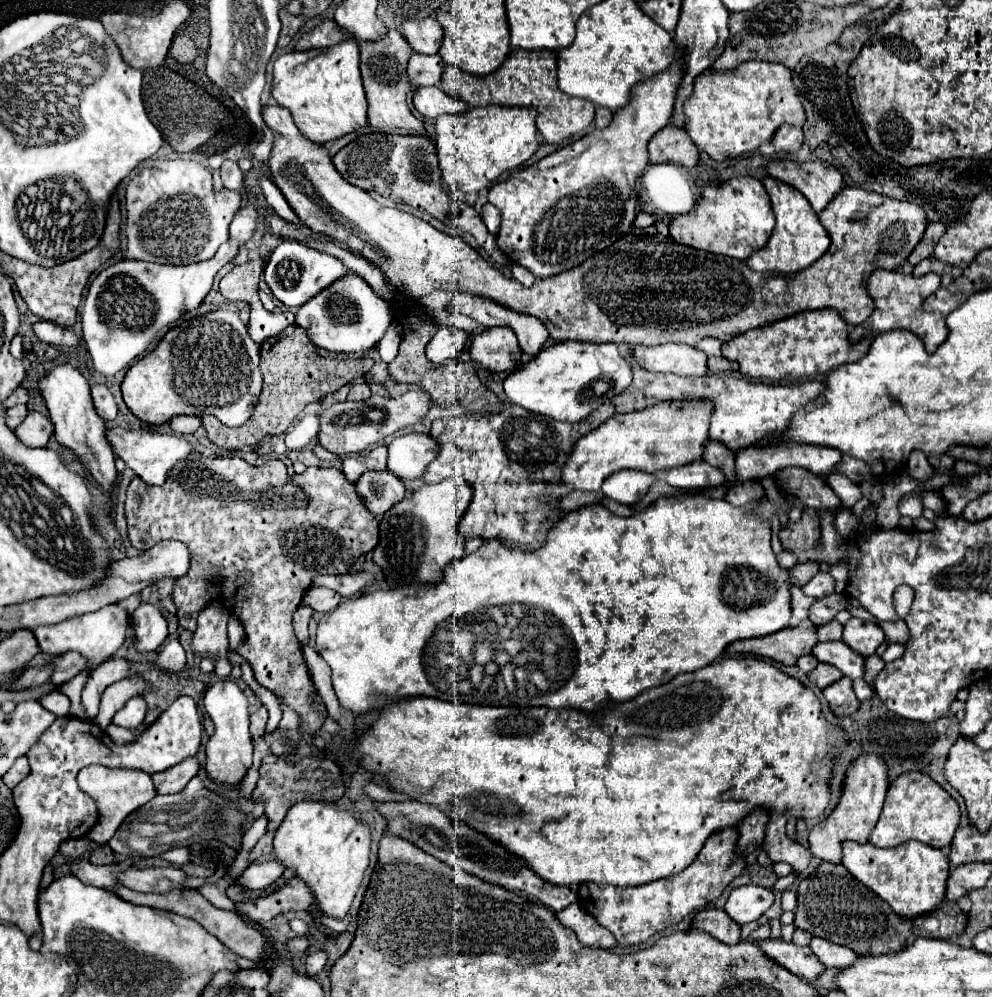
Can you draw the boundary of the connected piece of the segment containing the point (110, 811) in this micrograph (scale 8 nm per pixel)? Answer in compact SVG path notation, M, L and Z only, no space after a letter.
M93 764L82 768L76 780L78 780L80 790L96 802L98 812L100 812L100 824L96 824L96 828L92 828L92 832L88 834L88 838L94 840L96 844L106 844L128 814L132 814L134 810L138 810L140 806L144 806L156 796L152 778L144 772L136 772L133 769L108 768Z

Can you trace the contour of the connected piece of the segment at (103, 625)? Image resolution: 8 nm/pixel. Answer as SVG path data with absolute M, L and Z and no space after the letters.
M108 604L96 612L88 612L88 614L82 614L82 616L74 616L74 618L68 618L60 624L54 624L54 626L40 626L34 630L34 636L38 640L38 646L44 654L64 654L64 652L80 652L84 658L86 658L86 668L82 672L78 672L72 680L64 682L58 686L60 692L64 692L70 700L72 700L72 708L70 712L76 712L78 718L82 718L82 710L80 710L80 694L82 694L82 688L86 686L86 680L90 676L90 672L100 666L102 662L110 660L118 650L120 646L124 644L126 640L126 628L128 628L130 620L128 620L128 612L120 606L120 604Z

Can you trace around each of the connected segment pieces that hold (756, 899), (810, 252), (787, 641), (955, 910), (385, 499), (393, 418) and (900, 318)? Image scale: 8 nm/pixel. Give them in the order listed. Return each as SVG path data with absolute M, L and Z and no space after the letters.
M740 886L730 892L724 910L734 922L742 926L758 920L770 908L772 902L774 902L772 890L762 886Z
M770 176L764 178L762 182L770 194L770 200L772 200L776 226L774 226L774 232L772 232L768 244L764 248L760 248L758 252L754 252L746 260L746 264L756 272L768 272L768 274L800 272L800 270L808 268L810 264L814 264L828 250L830 236L824 230L824 226L820 224L816 212L808 204L808 200L796 188L784 184L776 178L770 178Z
M802 620L798 626L778 630L776 634L732 642L726 648L726 652L728 654L758 654L782 666L794 666L800 656L810 654L812 644L816 642L818 642L816 628L810 624L810 620Z
M822 862L808 878L798 886L798 906L794 926L826 938L834 944L848 946L858 956L862 954L888 954L908 948L916 938L940 938L954 940L966 928L966 916L954 902L944 902L928 916L902 918L882 898L860 884L844 866Z
M388 470L384 472L366 472L356 482L356 492L364 506L380 516L386 514L394 504L398 504L404 498L404 484L396 480Z
M412 390L400 398L370 396L364 402L342 402L320 414L322 426L318 432L318 442L332 454L358 454L376 442L382 442L386 436L392 436L398 430L412 428L424 420L430 410L430 396L422 390Z
M900 270L872 272L872 276L868 280L868 294L874 298L876 310L864 324L866 332L886 332L886 330L894 330L894 328L904 328L904 330L918 334L926 342L926 350L934 352L940 346L938 342L942 342L942 332L944 332L944 328L940 328L942 324L938 324L934 328L918 328L918 326L910 326L910 324L914 324L914 318L918 318L922 314L922 300L928 298L930 294L934 294L938 288L940 288L938 274L926 274L922 278L914 278L914 276L902 274Z

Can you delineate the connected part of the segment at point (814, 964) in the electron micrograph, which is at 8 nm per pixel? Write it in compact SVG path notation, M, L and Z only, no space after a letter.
M758 940L756 946L776 964L780 964L782 968L790 970L792 974L800 976L802 980L814 980L824 966L816 960L816 956L812 956L812 950L808 946L796 946L792 942L784 942L784 940Z

